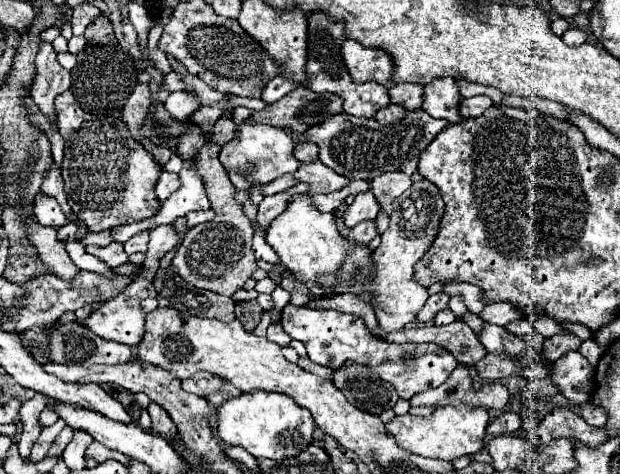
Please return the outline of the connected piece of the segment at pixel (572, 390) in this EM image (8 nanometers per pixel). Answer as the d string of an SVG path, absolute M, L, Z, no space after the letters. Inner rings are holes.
M568 352L552 366L552 380L558 384L560 392L570 400L572 406L588 402L594 378L592 378L594 366L580 354L580 352Z

